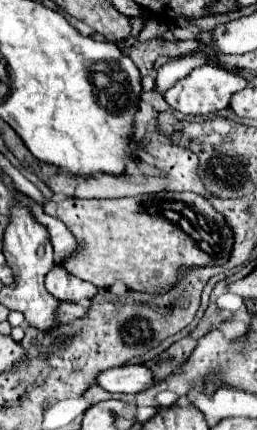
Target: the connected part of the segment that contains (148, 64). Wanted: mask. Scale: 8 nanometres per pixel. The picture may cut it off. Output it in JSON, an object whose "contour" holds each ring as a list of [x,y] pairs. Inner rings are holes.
{"contour":[[[129,17],[131,21],[131,33],[127,39],[123,39],[123,55],[133,59],[137,65],[141,77],[153,75],[153,65],[159,55],[165,57],[179,57],[193,51],[201,51],[201,45],[197,41],[163,41],[163,39],[151,39],[151,41],[139,41],[139,33],[143,29],[145,19],[143,17]]]}

